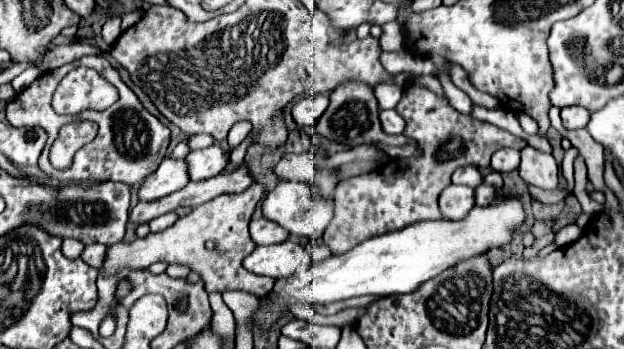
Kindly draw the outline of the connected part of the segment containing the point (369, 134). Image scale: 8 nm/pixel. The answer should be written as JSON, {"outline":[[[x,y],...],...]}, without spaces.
{"outline":[[[344,82],[338,88],[332,90],[330,94],[330,106],[326,108],[326,112],[322,114],[322,118],[316,124],[316,134],[334,140],[338,144],[344,144],[348,148],[360,146],[360,144],[374,144],[376,148],[384,150],[390,158],[408,158],[408,156],[416,156],[418,148],[416,142],[412,142],[410,138],[404,136],[390,136],[384,134],[382,126],[380,126],[380,118],[378,118],[378,102],[374,96],[374,88],[362,82]]]}

